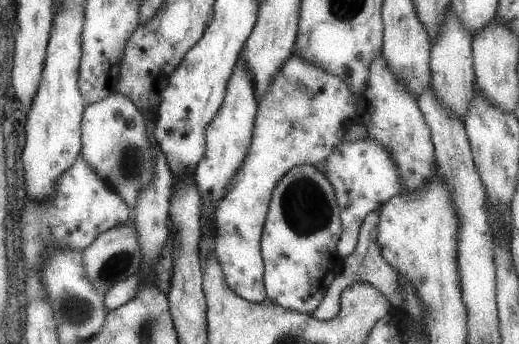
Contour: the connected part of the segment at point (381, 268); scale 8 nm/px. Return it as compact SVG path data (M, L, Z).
M379 208L375 211L370 211L361 220L359 233L354 250L347 254L343 259L343 266L340 272L330 281L322 300L318 306L311 312L311 317L319 321L325 321L333 316L336 316L339 302L339 294L342 289L353 282L360 281L370 283L375 289L378 289L388 300L391 308L399 308L403 299L398 286L397 272L379 255L379 248L376 246L375 238L376 227L379 221Z

